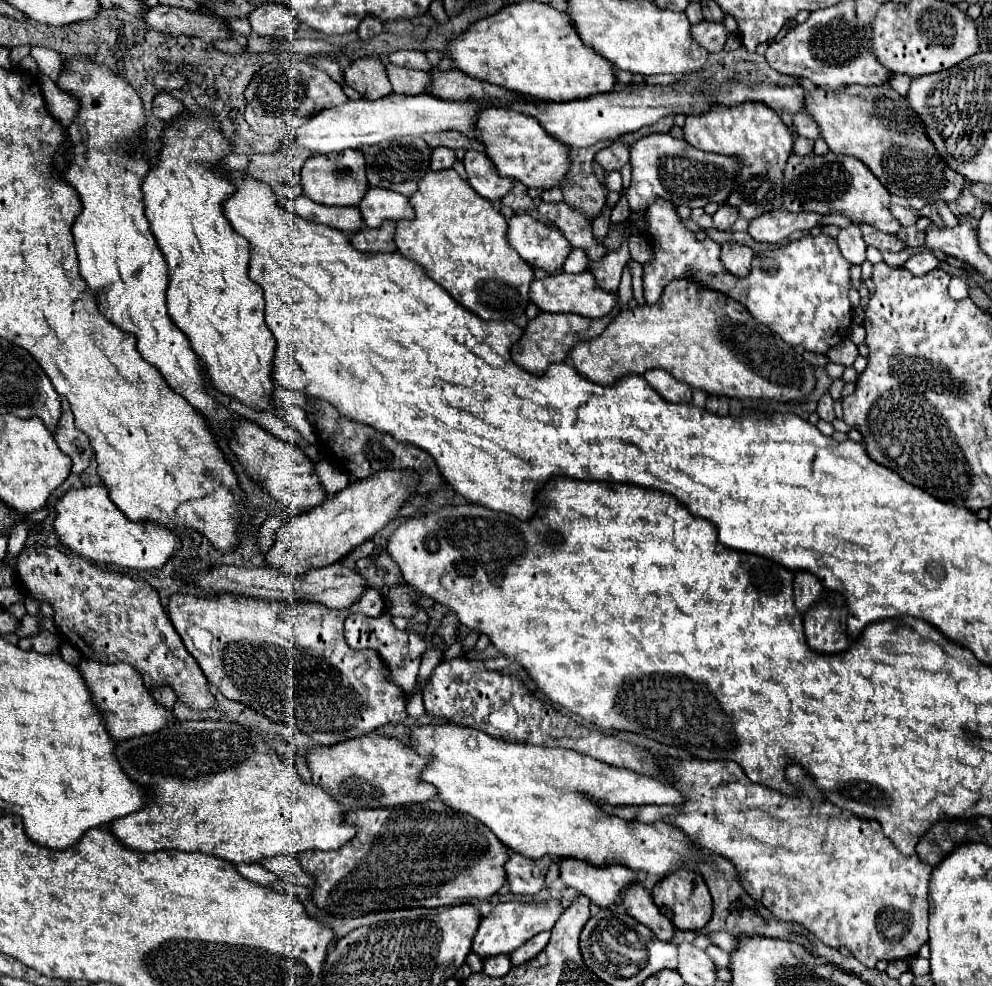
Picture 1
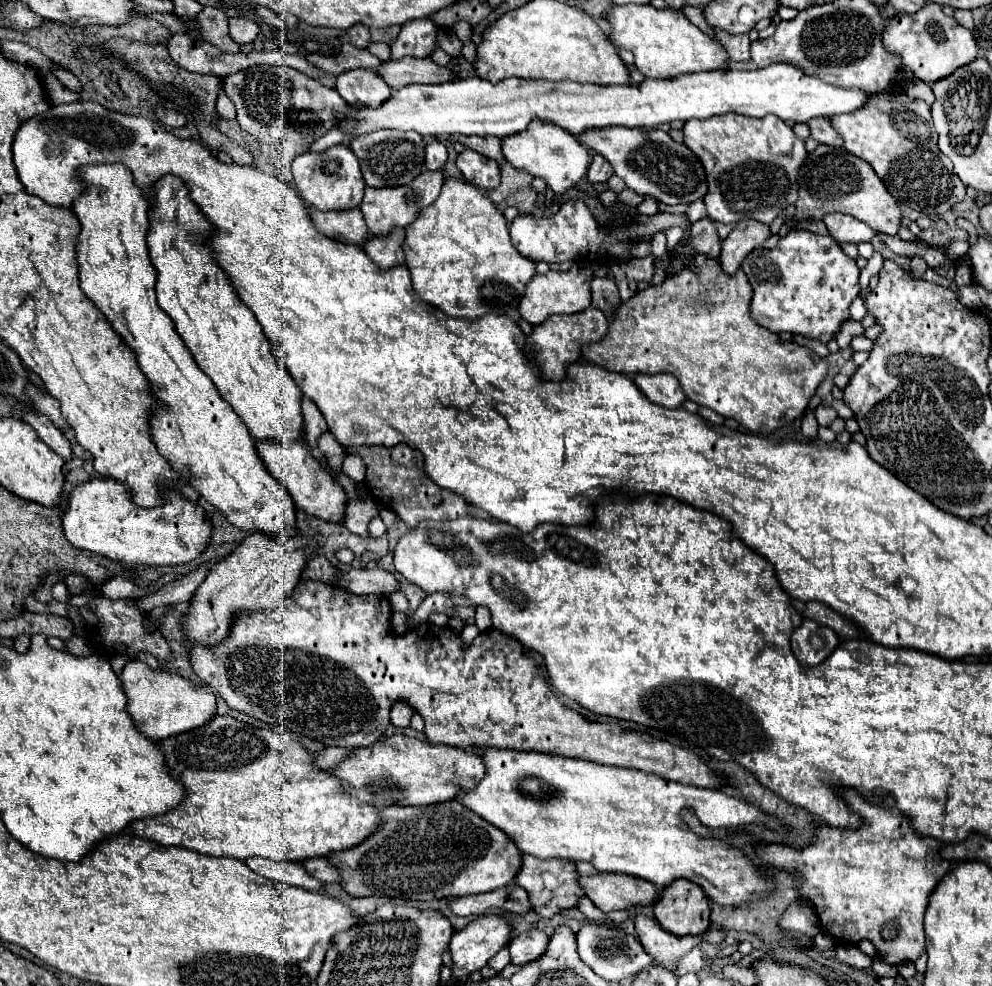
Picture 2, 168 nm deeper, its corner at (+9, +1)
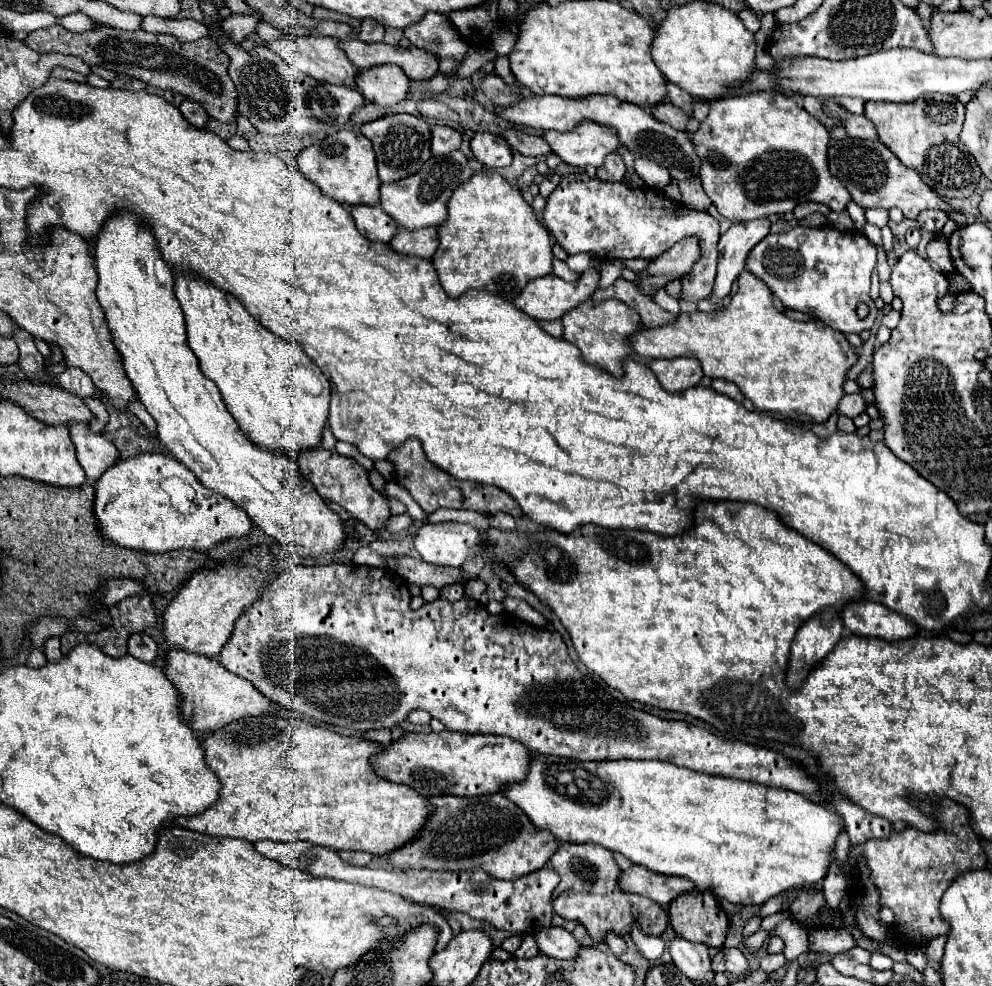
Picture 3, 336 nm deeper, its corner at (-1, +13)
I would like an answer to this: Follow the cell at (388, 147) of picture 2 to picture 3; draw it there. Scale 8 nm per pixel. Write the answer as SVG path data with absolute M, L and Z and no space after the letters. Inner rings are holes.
M390 114L386 118L364 124L360 132L374 144L378 160L378 176L382 182L396 182L418 172L430 154L430 126L412 114Z

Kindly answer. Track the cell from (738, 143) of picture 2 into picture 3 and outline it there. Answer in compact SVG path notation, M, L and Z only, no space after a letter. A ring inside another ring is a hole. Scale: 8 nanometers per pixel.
M770 92L724 96L710 102L710 114L692 136L696 152L704 160L702 188L718 212L732 222L786 214L808 200L822 202L832 212L844 212L852 198L828 172L828 140L826 126L800 108L794 98Z

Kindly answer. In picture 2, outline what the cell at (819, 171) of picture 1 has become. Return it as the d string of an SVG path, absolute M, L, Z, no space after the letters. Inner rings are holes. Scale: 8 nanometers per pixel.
M816 148L806 158L806 164L802 164L798 184L800 196L792 220L820 220L826 212L842 212L888 236L896 236L900 230L902 210L896 198L888 192L866 160L860 160L842 148Z

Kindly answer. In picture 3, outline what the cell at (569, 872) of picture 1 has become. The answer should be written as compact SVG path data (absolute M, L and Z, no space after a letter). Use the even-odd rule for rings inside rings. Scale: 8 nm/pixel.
M630 866L628 870L624 870L618 878L618 884L622 892L646 896L660 906L668 906L678 894L696 888L690 880L676 876L660 876L658 872L648 872L640 866Z

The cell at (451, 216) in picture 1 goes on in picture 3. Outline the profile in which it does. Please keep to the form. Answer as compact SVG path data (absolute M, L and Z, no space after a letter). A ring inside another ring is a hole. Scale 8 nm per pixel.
M498 172L474 174L468 182L460 184L448 200L448 218L438 226L440 246L432 256L440 286L452 298L462 296L470 288L490 290L506 300L514 300L522 288L524 278L532 280L552 272L552 240L548 230L536 220L532 208L522 198L520 190L508 184Z

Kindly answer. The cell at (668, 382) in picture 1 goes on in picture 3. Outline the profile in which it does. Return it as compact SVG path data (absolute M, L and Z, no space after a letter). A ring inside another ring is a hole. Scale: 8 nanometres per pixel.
M672 358L672 360L650 360L648 366L656 374L658 382L666 392L684 392L694 388L702 380L702 368L696 358Z

